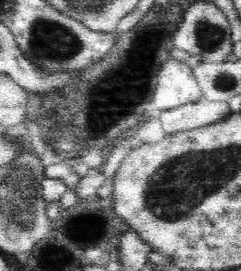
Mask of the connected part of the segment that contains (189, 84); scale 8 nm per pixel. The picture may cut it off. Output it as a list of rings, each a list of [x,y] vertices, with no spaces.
[[[170,56],[161,64],[153,104],[159,110],[174,110],[182,105],[197,103],[202,98],[198,80],[192,68]]]

